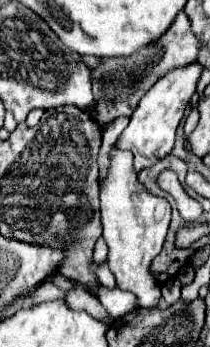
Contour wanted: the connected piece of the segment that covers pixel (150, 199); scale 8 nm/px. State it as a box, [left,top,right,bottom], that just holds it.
[101,147,171,307]

